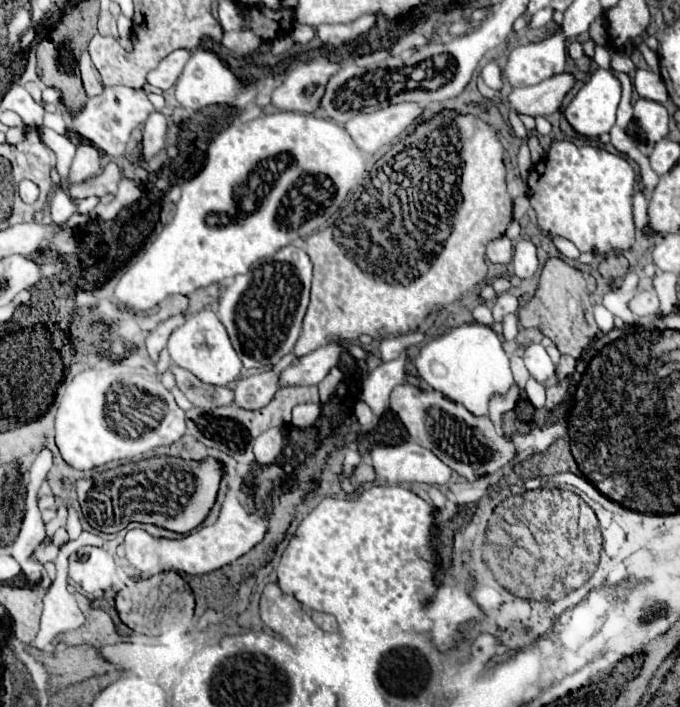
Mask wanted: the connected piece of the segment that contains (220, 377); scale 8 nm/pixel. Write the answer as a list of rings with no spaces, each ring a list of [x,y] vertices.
[[[203,309],[203,311],[195,313],[195,315],[187,317],[187,321],[171,333],[169,343],[167,343],[167,351],[169,351],[171,359],[179,367],[191,371],[203,383],[229,385],[243,371],[241,359],[235,353],[235,349],[233,349],[233,345],[231,345],[231,341],[227,337],[227,331],[225,331],[223,323],[219,321],[217,313],[211,311],[211,309]]]

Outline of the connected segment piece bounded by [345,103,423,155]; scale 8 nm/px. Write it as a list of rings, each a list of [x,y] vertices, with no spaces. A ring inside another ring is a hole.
[[[415,103],[389,105],[387,109],[353,117],[345,123],[345,129],[361,151],[373,155],[383,145],[389,145],[391,139],[397,139],[399,133],[403,133],[415,117],[421,115],[421,111],[423,109]]]

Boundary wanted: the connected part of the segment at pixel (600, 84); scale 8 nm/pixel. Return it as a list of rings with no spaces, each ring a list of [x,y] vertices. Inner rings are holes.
[[[595,69],[591,71],[589,81],[577,91],[573,101],[565,109],[567,121],[573,125],[573,129],[587,137],[599,137],[603,133],[609,133],[617,119],[617,107],[621,101],[621,81],[609,71],[609,69]]]

